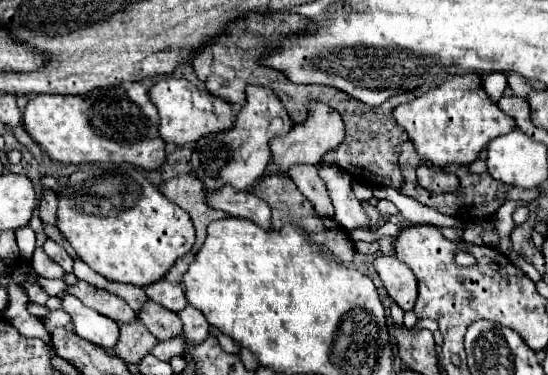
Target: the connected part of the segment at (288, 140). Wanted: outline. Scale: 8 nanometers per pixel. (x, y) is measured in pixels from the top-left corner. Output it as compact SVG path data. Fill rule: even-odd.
M310 104L310 116L302 124L294 124L286 136L272 140L272 158L282 172L288 172L294 164L320 164L328 150L334 150L344 140L344 124L338 112L326 104Z

